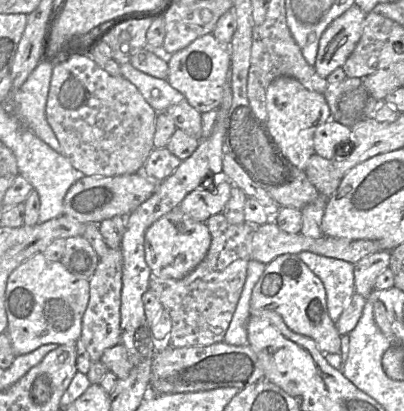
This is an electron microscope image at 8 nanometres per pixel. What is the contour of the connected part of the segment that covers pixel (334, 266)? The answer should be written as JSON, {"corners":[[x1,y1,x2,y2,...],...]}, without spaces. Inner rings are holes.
{"corners":[[308,251,300,252,298,257,323,283,328,315,335,324,355,293,355,264]]}

